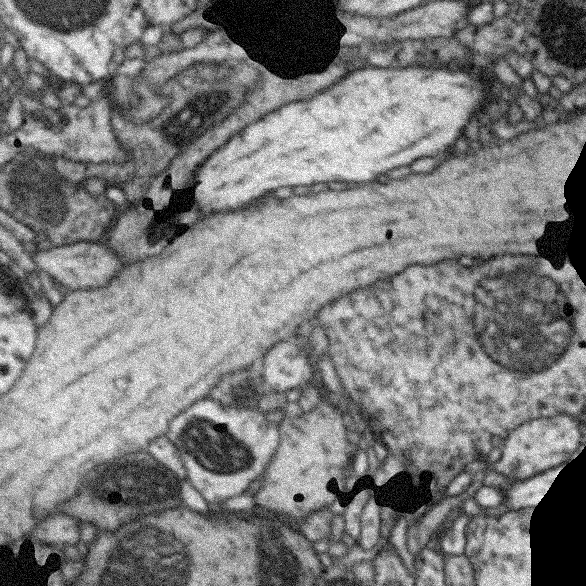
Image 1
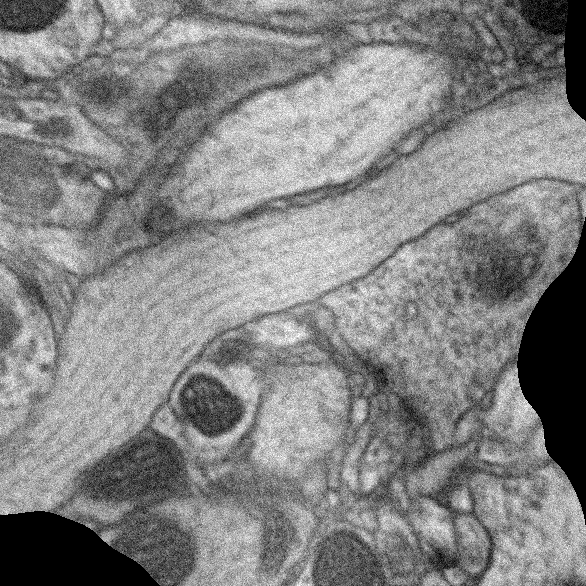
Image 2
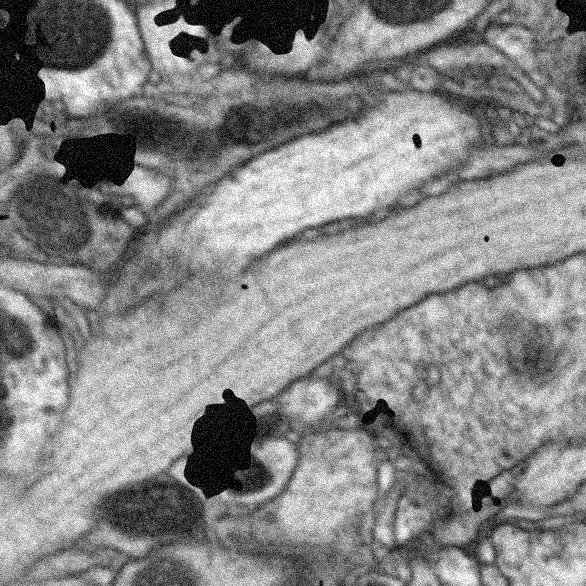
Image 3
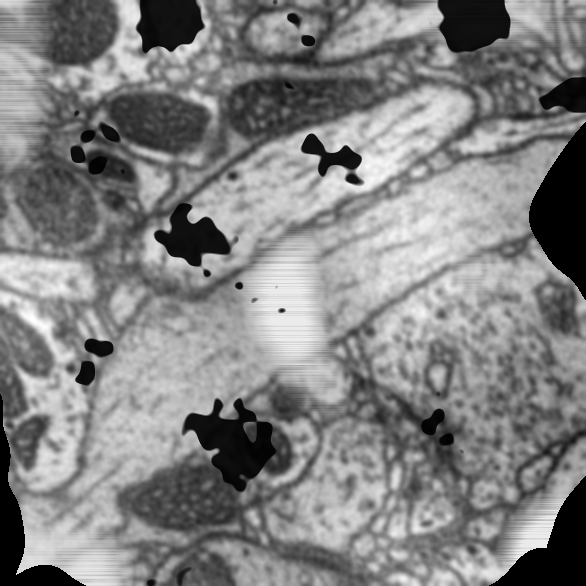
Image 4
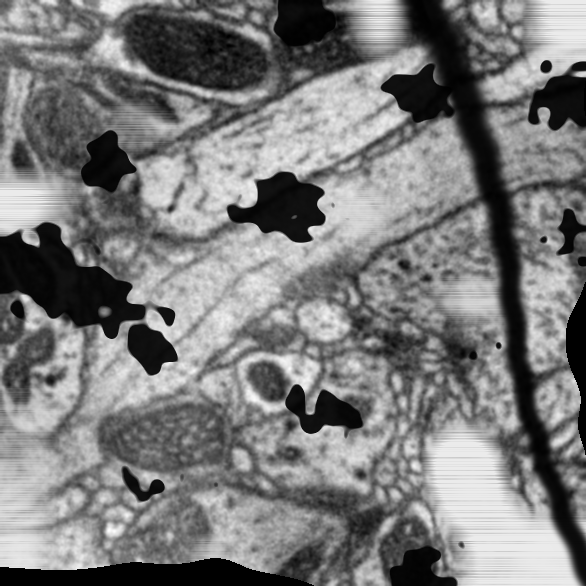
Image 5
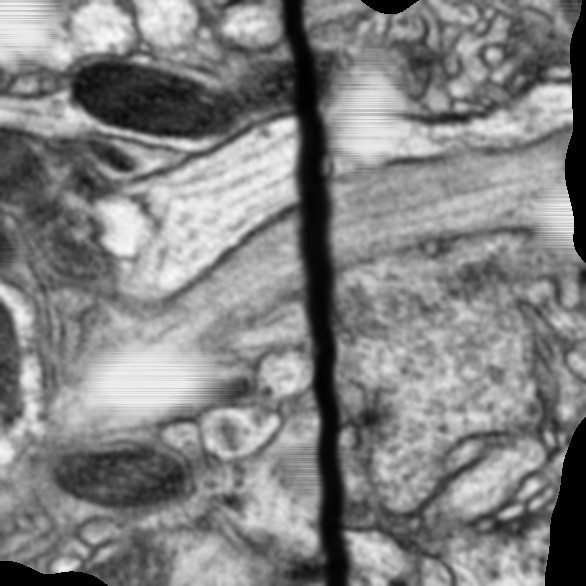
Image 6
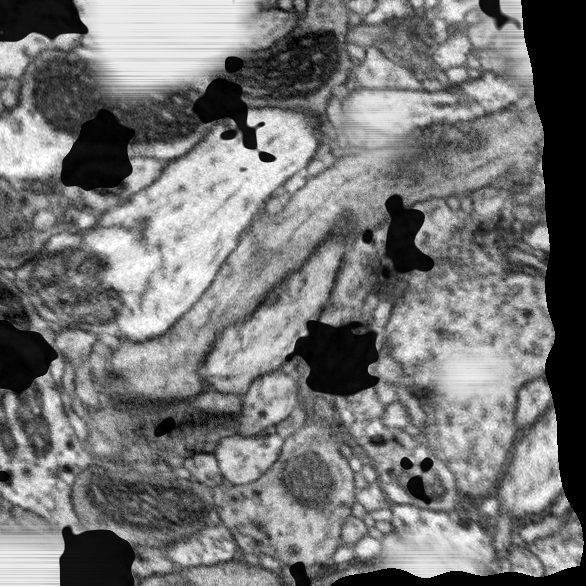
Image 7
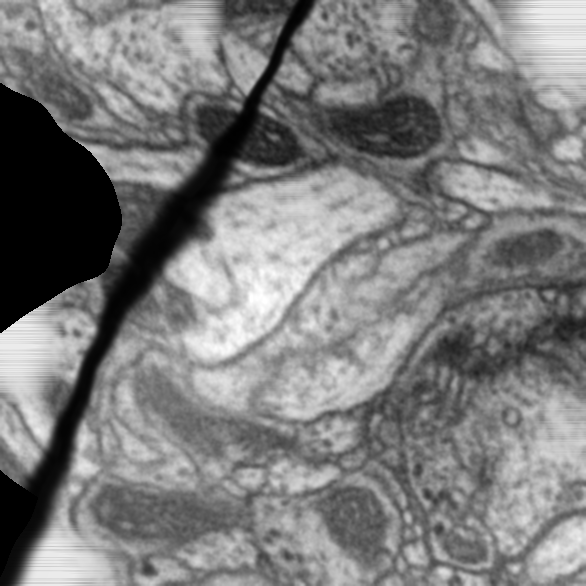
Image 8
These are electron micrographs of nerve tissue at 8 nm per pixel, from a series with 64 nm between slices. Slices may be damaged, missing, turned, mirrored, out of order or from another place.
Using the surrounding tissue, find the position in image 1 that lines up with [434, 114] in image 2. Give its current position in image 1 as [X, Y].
[445, 141]

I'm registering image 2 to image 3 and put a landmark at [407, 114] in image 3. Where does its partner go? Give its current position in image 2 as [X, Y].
[380, 68]

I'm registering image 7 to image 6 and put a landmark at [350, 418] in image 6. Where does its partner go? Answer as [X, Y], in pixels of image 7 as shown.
[394, 396]

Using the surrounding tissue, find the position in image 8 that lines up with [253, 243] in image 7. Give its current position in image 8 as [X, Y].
[324, 295]

